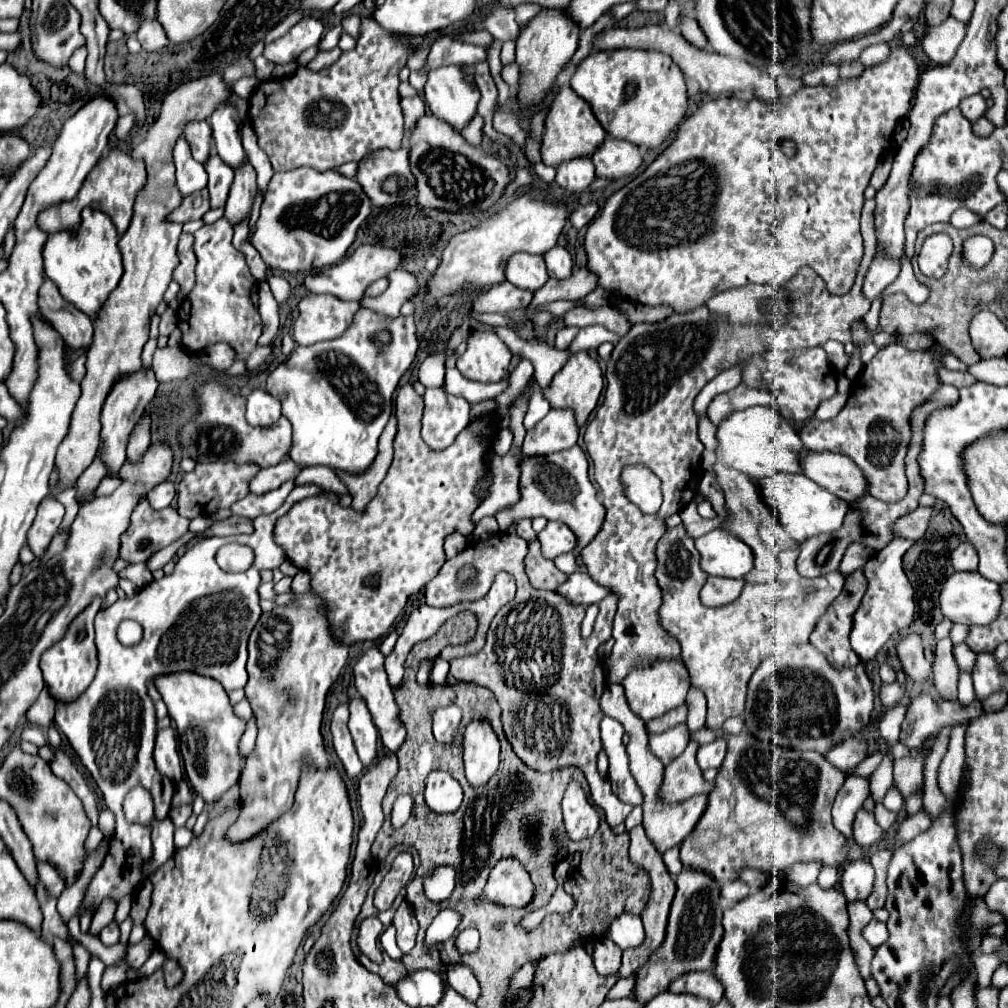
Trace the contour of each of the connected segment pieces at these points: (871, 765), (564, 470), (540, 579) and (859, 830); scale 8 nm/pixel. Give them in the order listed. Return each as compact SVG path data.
M873 753L873 755L869 755L867 759L863 759L849 775L859 775L859 777L869 777L877 767L879 767L879 763L881 763L881 759L883 759L883 755L881 753Z
M579 445L553 453L551 457L531 457L521 459L521 499L511 509L511 519L535 519L535 517L555 519L573 529L577 535L575 553L579 557L581 549L587 547L599 533L605 521L605 507L597 499L597 489L587 477L587 459Z
M539 541L529 543L529 565L525 565L525 571L529 575L531 585L537 589L555 591L567 579L567 575L559 571L551 559L545 559L541 555Z
M859 809L855 815L855 821L853 821L853 839L861 847L867 847L867 845L877 843L881 837L883 837L883 829L875 823L873 813Z

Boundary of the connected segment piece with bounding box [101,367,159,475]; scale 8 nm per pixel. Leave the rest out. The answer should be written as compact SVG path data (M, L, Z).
M141 367L135 373L123 375L121 381L117 379L117 383L111 387L111 391L109 391L107 399L105 399L103 411L101 411L101 425L103 425L103 429L101 429L103 461L109 467L109 475L119 473L119 469L121 469L121 465L125 461L125 449L127 449L129 435L131 435L135 423L139 421L139 417L143 415L145 407L153 401L155 393L157 393L157 387L159 387L159 383L157 383L151 367Z

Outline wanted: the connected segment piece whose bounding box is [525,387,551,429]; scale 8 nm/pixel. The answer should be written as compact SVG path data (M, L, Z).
M535 387L535 391L531 393L531 399L529 399L529 409L525 413L525 429L533 429L547 413L549 413L549 403L543 401L543 395L541 395L541 389Z

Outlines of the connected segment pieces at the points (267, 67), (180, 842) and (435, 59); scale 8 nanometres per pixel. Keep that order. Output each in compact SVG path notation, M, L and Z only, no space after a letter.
M263 55L258 56L255 60L255 76L260 81L265 81L271 78L274 63L271 63Z
M186 827L177 828L174 833L175 848L184 848L188 846L193 839L193 832Z
M441 37L431 45L431 53L427 57L425 71L441 67L441 65L459 65L459 63L473 67L475 63L485 61L485 59L487 55L483 47L469 45L453 37Z

